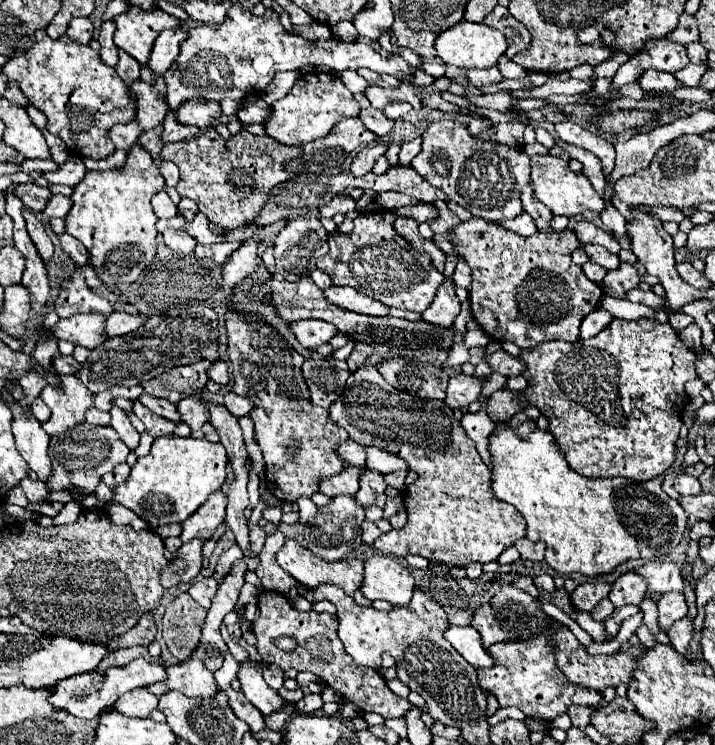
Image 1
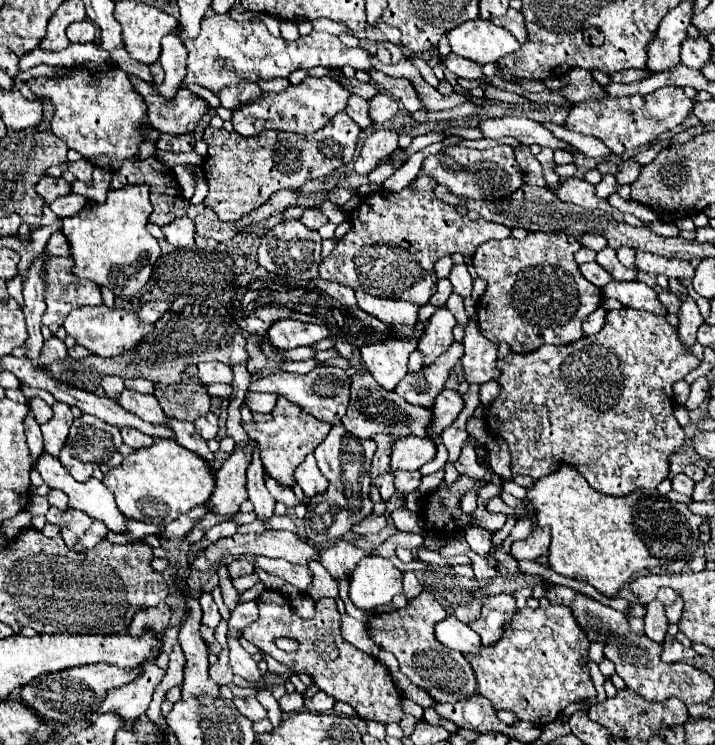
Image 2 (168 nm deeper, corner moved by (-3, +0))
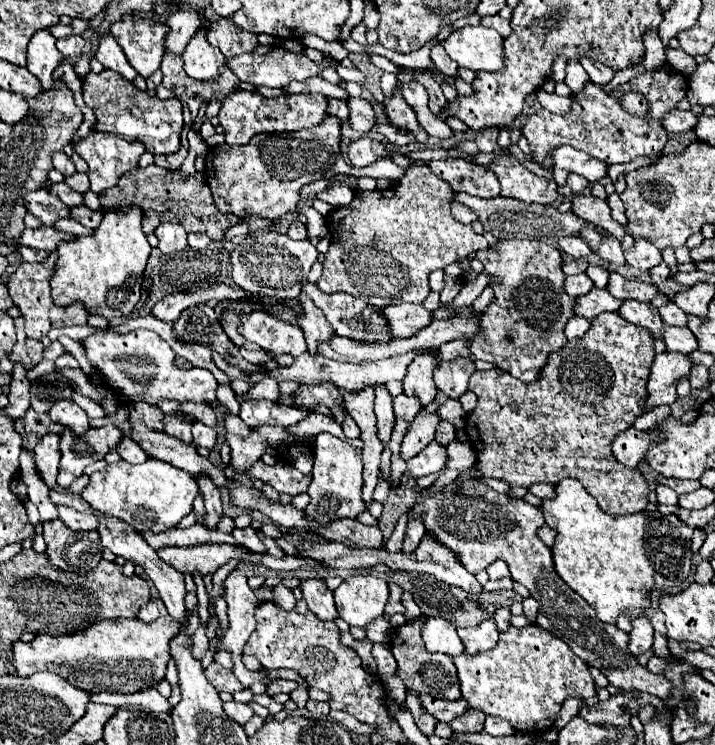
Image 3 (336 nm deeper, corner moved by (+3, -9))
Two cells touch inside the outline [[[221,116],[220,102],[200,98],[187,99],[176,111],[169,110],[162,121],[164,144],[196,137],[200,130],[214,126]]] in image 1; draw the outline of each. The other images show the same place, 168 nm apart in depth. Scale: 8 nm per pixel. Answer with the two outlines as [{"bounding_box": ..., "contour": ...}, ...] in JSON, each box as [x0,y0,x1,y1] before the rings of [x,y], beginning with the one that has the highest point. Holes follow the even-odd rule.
[{"bounding_box":[176,98,222,130],"contour":[[[200,98],[187,99],[178,107],[176,115],[179,123],[205,130],[214,126],[222,116],[220,102]]]},{"bounding_box":[162,110,200,144],"contour":[[[172,110],[167,112],[162,125],[162,139],[164,139],[164,144],[185,141],[186,139],[196,137],[200,133],[199,128],[195,126],[179,123],[176,111]]]}]

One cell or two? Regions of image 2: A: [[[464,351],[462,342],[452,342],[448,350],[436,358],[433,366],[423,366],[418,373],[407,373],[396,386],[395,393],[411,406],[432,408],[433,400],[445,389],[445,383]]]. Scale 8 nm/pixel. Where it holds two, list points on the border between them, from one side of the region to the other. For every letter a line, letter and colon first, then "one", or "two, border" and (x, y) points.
A: one

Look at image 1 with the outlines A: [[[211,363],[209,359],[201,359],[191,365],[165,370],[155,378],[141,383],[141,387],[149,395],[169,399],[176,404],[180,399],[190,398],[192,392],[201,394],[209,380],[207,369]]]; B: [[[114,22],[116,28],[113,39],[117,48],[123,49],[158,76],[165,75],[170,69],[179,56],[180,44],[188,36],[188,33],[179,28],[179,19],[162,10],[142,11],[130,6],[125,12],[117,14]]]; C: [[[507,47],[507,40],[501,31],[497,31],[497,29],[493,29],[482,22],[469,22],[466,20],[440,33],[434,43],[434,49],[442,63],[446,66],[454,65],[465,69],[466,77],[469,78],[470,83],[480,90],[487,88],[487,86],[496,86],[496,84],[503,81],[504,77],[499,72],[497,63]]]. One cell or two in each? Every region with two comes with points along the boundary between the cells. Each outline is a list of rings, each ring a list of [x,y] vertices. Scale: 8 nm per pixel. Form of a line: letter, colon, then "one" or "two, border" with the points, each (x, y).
A: one
B: two, border (178, 28), (164, 29), (155, 38), (146, 65)
C: two, border (496, 66), (468, 68), (466, 70)

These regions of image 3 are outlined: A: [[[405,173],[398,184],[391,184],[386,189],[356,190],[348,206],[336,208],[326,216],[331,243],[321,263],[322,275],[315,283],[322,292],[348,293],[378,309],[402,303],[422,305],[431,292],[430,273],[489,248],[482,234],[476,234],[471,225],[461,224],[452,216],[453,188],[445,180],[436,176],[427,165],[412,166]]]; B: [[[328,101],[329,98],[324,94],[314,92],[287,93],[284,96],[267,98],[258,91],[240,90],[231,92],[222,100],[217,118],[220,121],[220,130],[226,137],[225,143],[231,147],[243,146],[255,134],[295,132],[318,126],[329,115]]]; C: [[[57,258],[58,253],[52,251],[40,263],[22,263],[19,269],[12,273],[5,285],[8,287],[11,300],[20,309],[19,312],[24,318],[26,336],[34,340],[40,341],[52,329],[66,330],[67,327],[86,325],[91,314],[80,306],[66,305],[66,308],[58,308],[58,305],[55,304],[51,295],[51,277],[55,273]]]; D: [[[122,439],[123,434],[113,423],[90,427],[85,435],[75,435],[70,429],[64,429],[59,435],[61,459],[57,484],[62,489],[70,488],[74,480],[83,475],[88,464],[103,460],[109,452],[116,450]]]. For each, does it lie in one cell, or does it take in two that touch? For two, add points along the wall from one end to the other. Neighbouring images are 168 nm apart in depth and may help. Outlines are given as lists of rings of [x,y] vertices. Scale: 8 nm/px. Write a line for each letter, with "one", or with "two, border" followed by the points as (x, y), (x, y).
A: one
B: one
C: one
D: one

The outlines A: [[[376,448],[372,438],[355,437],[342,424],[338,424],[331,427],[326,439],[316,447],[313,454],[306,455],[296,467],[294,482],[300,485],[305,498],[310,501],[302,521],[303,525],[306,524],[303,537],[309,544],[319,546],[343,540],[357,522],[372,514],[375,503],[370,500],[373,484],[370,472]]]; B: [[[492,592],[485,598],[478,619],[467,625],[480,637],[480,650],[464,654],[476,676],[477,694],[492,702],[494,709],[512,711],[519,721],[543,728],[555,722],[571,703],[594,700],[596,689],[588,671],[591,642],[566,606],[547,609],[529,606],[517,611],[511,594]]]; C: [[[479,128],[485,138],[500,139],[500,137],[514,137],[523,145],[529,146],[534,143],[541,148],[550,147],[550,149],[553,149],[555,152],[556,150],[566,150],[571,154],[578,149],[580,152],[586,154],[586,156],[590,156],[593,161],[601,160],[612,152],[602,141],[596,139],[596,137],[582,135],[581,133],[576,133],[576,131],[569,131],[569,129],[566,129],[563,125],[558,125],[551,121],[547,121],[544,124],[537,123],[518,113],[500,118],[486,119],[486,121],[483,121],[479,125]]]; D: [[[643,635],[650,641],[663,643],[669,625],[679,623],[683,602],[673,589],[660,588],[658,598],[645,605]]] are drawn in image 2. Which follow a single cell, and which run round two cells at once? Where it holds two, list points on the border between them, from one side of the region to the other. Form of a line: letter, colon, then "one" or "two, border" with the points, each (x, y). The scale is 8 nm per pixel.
A: two, border (313, 454), (320, 473), (327, 480), (327, 486), (309, 498)
B: two, border (517, 611), (502, 627), (502, 634), (497, 641), (481, 646)
C: two, border (542, 124), (555, 136), (565, 140), (575, 149)
D: two, border (658, 598), (663, 607), (664, 617), (668, 625)

